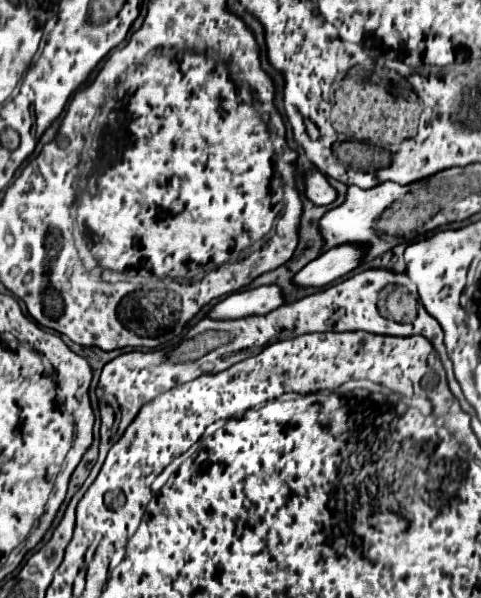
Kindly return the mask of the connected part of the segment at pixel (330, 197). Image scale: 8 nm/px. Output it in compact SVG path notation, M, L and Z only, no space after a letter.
M312 170L306 174L306 196L318 206L328 206L338 198L338 192L320 172Z

